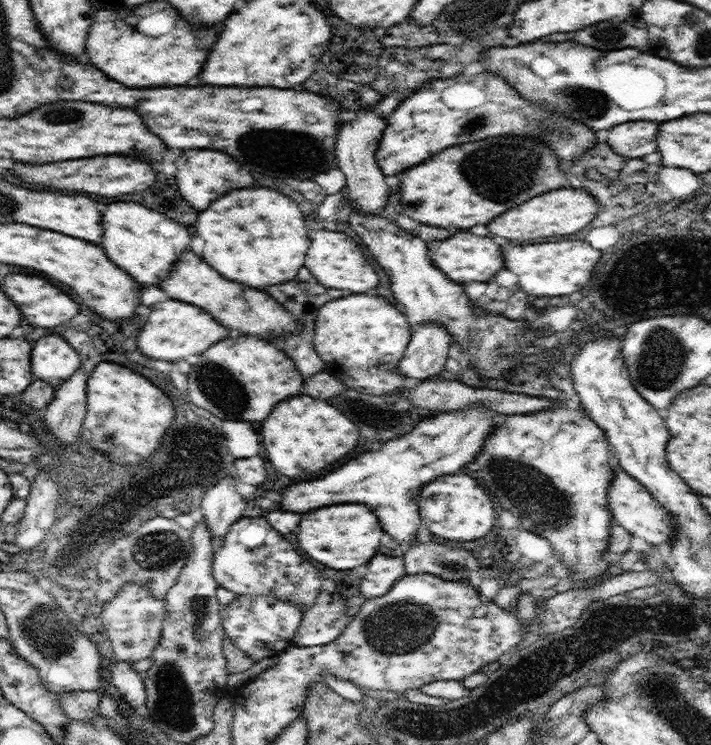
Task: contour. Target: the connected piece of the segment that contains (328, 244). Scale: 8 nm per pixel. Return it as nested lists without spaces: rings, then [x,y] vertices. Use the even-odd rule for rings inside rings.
[[[317,229],[309,231],[309,236],[310,250],[306,254],[306,264],[304,266],[314,276],[318,276],[316,280],[322,286],[350,290],[350,292],[368,292],[368,290],[376,288],[376,284],[378,284],[376,270],[374,270],[372,264],[362,255],[358,244],[349,235],[339,230]]]

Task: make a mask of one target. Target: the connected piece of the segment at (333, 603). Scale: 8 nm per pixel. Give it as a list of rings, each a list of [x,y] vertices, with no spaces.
[[[323,578],[322,590],[320,594],[318,594],[318,598],[312,603],[309,609],[303,612],[303,619],[294,635],[293,644],[296,646],[318,646],[328,642],[334,642],[350,622],[350,617],[348,617],[348,613],[344,608],[342,598],[334,581]]]

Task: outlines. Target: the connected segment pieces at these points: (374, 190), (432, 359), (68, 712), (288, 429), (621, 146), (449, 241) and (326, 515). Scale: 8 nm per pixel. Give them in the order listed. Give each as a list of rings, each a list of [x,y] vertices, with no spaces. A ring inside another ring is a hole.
[[[364,107],[358,114],[350,114],[339,128],[335,153],[338,168],[345,174],[347,182],[346,203],[365,213],[382,214],[389,197],[390,187],[386,185],[386,175],[376,164],[376,149],[387,127],[388,120],[370,107]]]
[[[439,322],[419,324],[400,359],[400,372],[413,383],[437,378],[445,368],[452,340],[450,331]]]
[[[74,690],[63,693],[59,703],[68,719],[92,721],[99,715],[101,694],[96,690]]]
[[[296,396],[280,402],[262,424],[262,444],[268,452],[268,462],[286,476],[318,478],[354,450],[358,436],[358,428],[338,408],[312,396]]]
[[[628,121],[613,126],[606,135],[607,143],[616,154],[628,158],[642,158],[656,150],[658,124]]]
[[[458,230],[441,242],[432,242],[429,250],[433,263],[452,281],[470,286],[471,282],[486,282],[504,268],[503,249],[492,238],[480,238],[471,231]]]
[[[336,504],[310,510],[302,514],[298,528],[300,548],[329,570],[350,570],[361,564],[367,564],[378,552],[380,536],[384,532],[376,514],[368,510],[368,506],[360,504]]]

